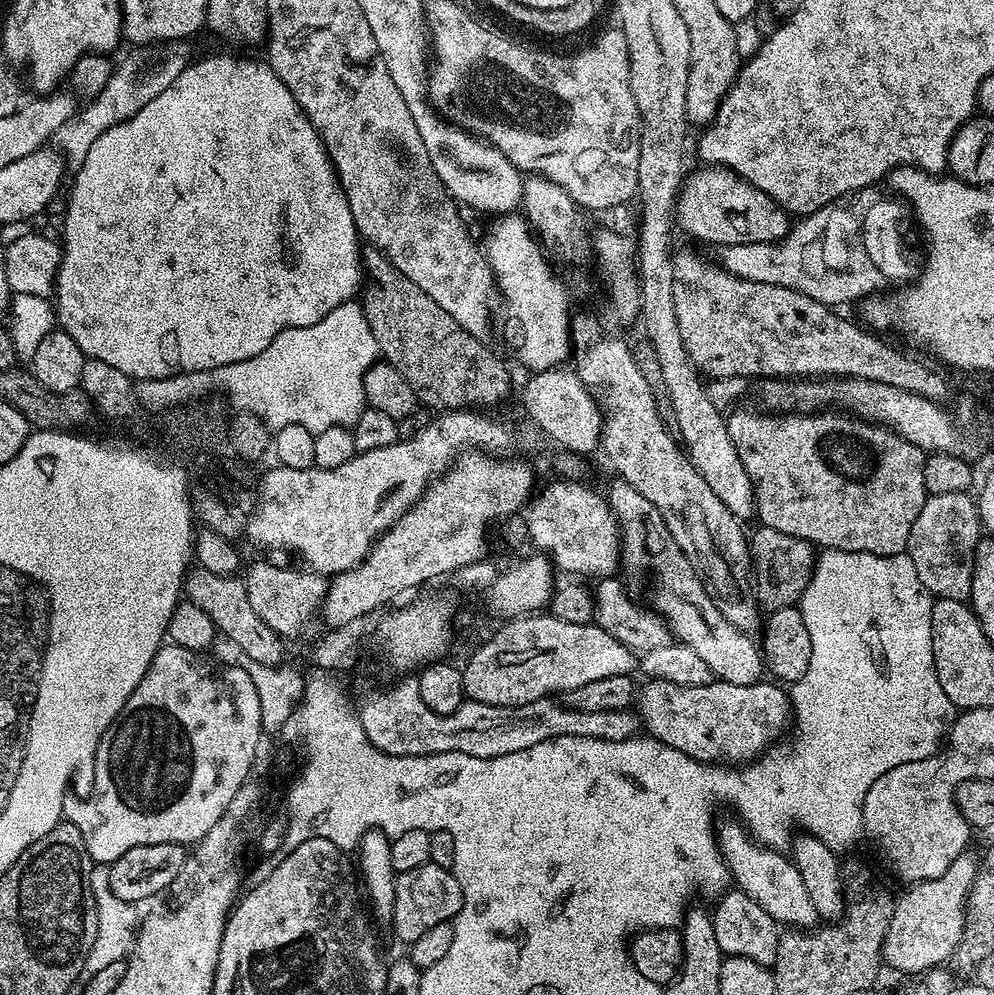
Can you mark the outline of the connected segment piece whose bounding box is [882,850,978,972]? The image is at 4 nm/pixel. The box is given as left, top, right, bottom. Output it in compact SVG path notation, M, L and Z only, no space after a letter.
M965 850L942 874L933 880L911 885L901 896L895 897L890 926L886 930L882 960L896 972L924 972L936 968L951 957L964 937L964 910L968 895L976 881L978 860Z

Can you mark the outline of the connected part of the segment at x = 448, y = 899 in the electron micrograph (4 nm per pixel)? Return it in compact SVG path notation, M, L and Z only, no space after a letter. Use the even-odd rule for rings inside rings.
M429 862L418 866L418 870L399 873L395 877L395 882L394 910L390 927L396 931L397 938L404 943L404 946L412 945L433 926L455 921L456 915L464 904L464 895L455 876L440 862Z

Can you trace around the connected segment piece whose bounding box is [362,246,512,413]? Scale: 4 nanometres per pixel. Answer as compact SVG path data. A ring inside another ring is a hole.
M368 246L362 252L362 307L364 317L370 326L370 334L374 334L374 342L376 343L376 351L390 366L394 366L394 370L398 370L398 374L402 374L402 378L406 378L406 382L410 382L410 390L414 390L417 401L421 405L424 404L428 408L440 408L441 413L459 412L461 410L488 410L491 404L500 404L508 396L508 391L512 388L512 376L508 373L508 368L484 345L485 341L478 336L472 336L466 330L462 330L462 326L458 326L458 322L454 322L454 318L450 318L450 314L446 314L446 310L442 310L442 306L438 306L438 302L434 302L434 298L430 298L430 294L418 290L418 286L414 286L414 282L410 282L410 278L406 278L406 274L402 274L398 269L384 257L377 248Z

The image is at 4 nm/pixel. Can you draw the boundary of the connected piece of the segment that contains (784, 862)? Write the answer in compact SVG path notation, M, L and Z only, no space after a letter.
M735 819L732 820L726 821L721 828L719 825L716 832L716 843L720 846L720 854L724 858L724 863L728 865L728 871L735 887L739 891L746 893L750 898L754 898L754 902L758 902L758 906L762 910L766 910L766 914L776 920L777 925L791 926L796 930L811 929L817 923L818 917L814 910L814 902L810 902L810 894L802 882L802 874L798 874L795 864L792 863L791 859L783 851L764 847L759 840L750 835L748 829L743 824Z

